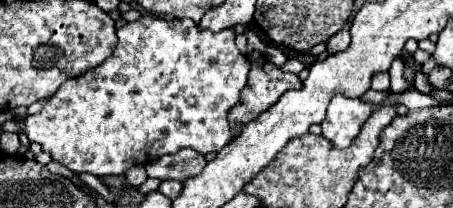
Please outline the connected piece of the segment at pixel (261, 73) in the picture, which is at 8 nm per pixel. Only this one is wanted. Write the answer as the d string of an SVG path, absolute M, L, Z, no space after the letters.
M268 56L252 60L248 86L240 94L240 104L236 104L228 116L230 126L234 128L234 132L238 132L244 124L248 124L248 120L254 120L256 116L260 116L260 112L276 104L276 100L280 100L284 92L298 88L302 88L298 74L282 72L268 60Z

